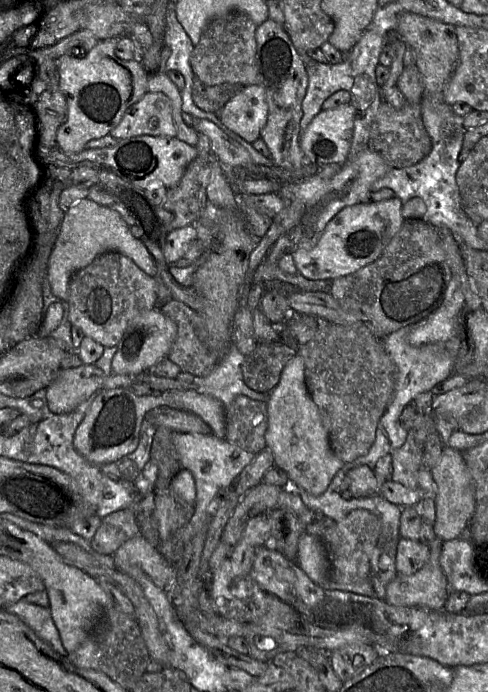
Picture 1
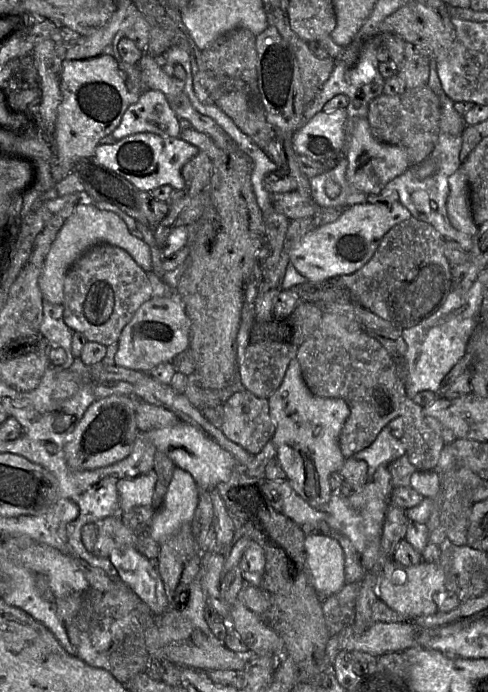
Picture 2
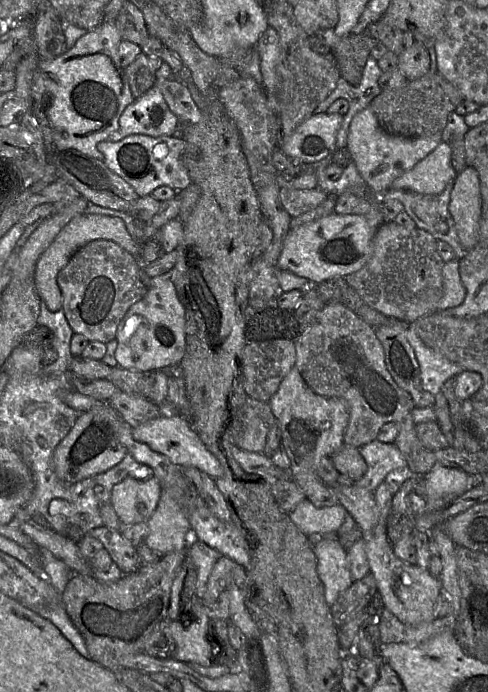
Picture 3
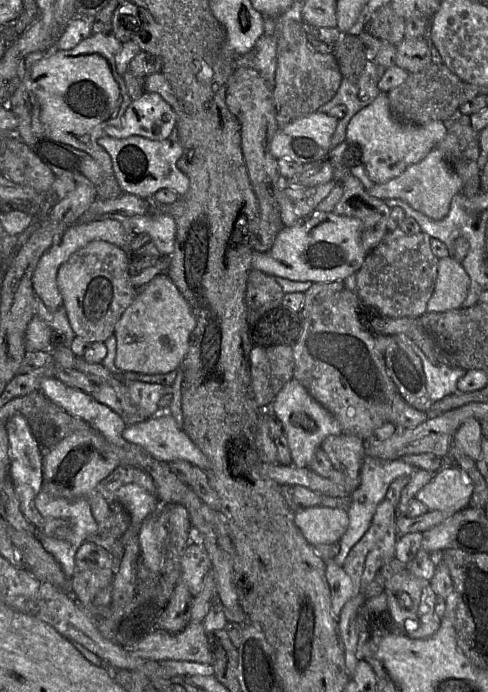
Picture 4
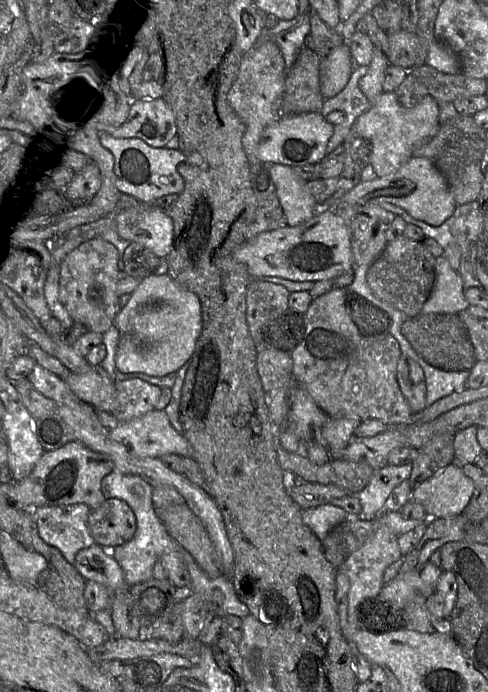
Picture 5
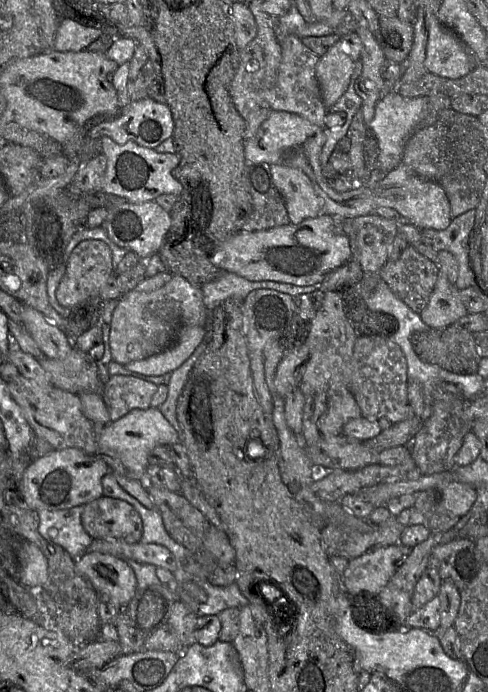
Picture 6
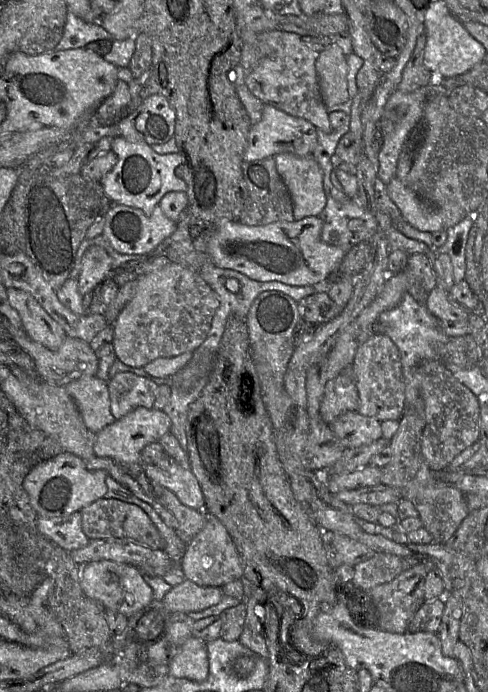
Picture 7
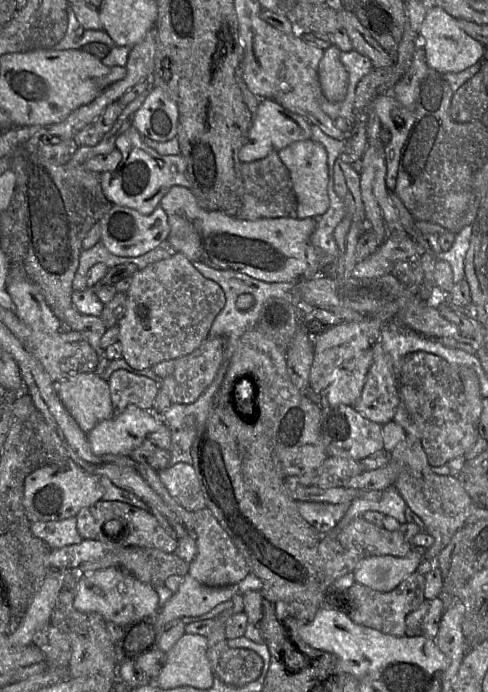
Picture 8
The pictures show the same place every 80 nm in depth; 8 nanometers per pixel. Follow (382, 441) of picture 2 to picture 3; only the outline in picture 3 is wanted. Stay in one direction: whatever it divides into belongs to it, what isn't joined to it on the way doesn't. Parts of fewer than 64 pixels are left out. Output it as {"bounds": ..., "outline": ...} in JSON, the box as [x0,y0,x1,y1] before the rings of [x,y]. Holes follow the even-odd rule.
{"bounds":[355,440,407,492],"outline":[[[374,440],[360,449],[360,454],[367,463],[367,471],[355,482],[355,485],[375,492],[386,479],[389,472],[407,467],[407,461],[395,443],[383,443]]]}

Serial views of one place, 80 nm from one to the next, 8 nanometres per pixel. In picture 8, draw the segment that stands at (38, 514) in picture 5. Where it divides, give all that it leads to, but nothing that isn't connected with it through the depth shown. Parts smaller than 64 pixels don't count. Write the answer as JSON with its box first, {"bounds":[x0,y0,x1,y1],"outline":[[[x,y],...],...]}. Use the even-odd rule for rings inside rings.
{"bounds":[31,517,83,550],"outline":[[[77,517],[58,521],[32,522],[31,531],[35,537],[47,543],[52,550],[79,544],[83,541],[78,532]]]}

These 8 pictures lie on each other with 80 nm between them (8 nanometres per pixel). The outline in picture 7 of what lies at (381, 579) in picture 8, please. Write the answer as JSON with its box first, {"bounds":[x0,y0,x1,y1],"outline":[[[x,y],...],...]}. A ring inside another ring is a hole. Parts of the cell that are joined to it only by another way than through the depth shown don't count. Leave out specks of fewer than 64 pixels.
{"bounds":[351,552,421,590],"outline":[[[376,552],[353,567],[351,585],[360,590],[370,590],[391,582],[402,571],[416,564],[421,557],[401,558],[385,552]]]}

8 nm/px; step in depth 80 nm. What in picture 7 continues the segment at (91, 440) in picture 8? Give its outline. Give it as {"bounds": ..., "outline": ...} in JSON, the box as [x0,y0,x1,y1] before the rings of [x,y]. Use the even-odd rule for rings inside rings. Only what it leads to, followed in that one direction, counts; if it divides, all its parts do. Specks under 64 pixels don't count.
{"bounds":[94,407,171,463],"outline":[[[137,407],[125,417],[116,420],[96,434],[94,452],[99,457],[109,457],[127,463],[141,463],[141,452],[150,443],[159,439],[171,429],[171,420],[163,410]]]}

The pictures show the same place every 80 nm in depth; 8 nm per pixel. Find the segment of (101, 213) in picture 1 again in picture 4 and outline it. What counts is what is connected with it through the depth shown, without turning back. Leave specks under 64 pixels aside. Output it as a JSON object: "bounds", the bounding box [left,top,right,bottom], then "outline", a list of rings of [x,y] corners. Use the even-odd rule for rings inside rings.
{"bounds":[33,219,125,312],"outline":[[[114,219],[97,220],[91,222],[77,221],[68,226],[41,256],[33,275],[33,288],[37,298],[44,302],[46,307],[54,312],[63,305],[63,297],[58,288],[57,276],[60,267],[76,251],[85,247],[92,241],[107,241],[120,248],[125,247],[125,230],[122,223]]]}

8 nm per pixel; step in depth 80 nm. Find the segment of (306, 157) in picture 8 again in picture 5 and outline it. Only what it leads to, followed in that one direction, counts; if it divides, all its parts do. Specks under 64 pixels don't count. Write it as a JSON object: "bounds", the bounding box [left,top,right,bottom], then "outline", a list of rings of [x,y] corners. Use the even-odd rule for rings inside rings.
{"bounds":[269,165,318,226],"outline":[[[269,165],[277,197],[288,226],[298,226],[312,219],[318,212],[318,201],[309,192],[306,182],[290,166]]]}

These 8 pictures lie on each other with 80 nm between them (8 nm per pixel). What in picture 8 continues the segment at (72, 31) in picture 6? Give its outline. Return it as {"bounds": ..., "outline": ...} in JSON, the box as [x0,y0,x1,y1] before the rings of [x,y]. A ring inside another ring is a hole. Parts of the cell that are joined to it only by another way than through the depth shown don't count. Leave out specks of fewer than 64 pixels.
{"bounds":[54,3,116,50],"outline":[[[68,3],[68,26],[64,38],[55,45],[54,50],[80,49],[90,42],[101,42],[113,48],[116,44],[104,30],[84,28]]]}

